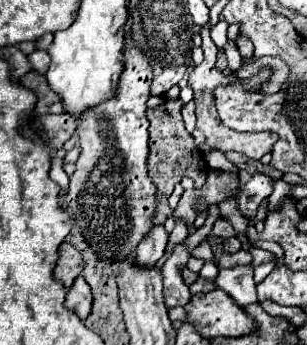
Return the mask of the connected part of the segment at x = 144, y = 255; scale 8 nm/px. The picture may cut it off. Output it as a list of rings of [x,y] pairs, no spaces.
[[[155,225],[145,237],[143,241],[139,243],[137,247],[137,263],[147,263],[147,265],[153,265],[157,263],[163,253],[165,253],[165,247],[167,247],[167,241],[169,241],[169,235],[165,231],[163,225]]]

